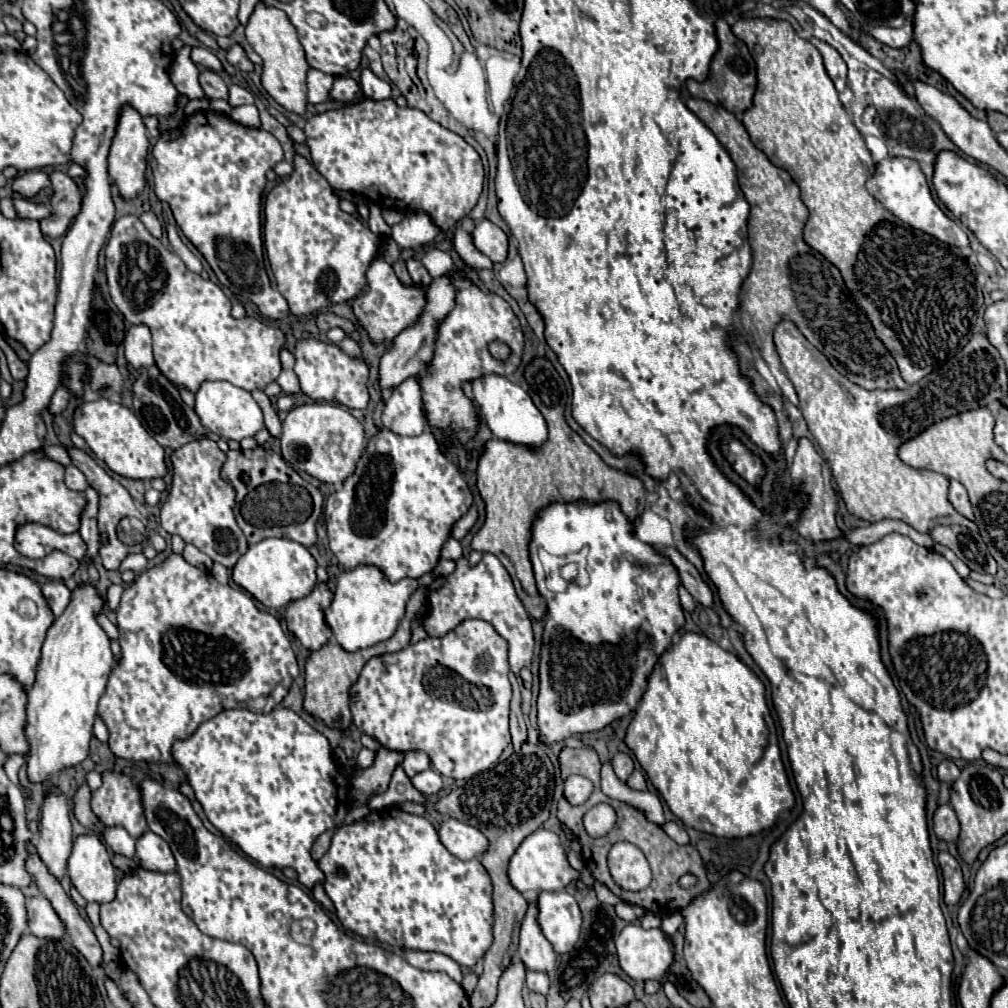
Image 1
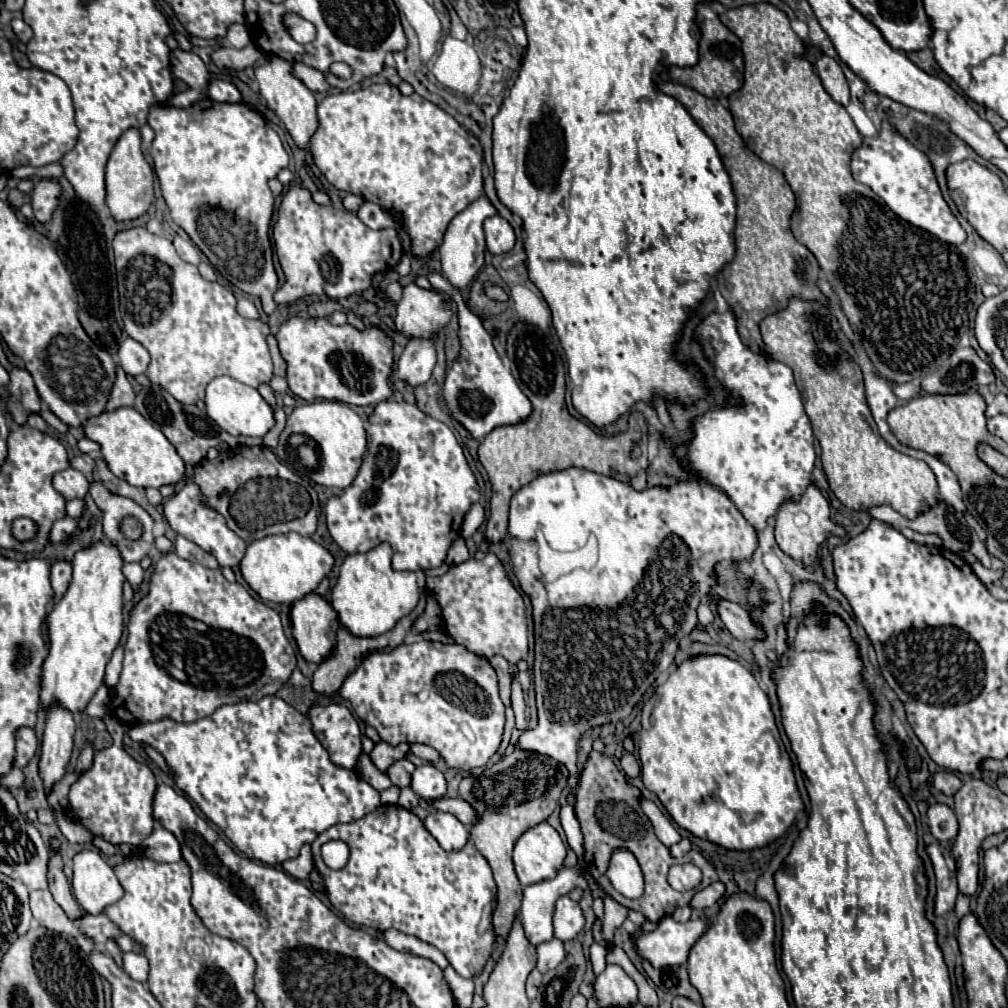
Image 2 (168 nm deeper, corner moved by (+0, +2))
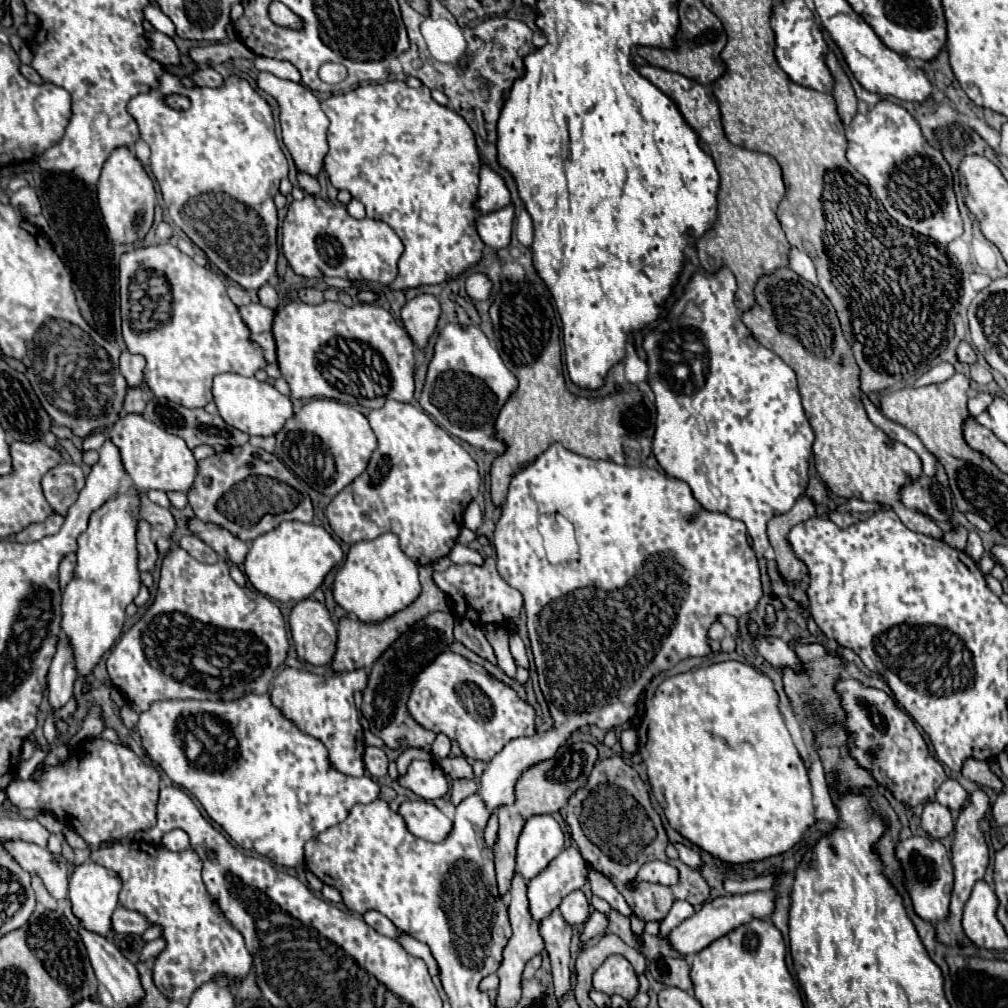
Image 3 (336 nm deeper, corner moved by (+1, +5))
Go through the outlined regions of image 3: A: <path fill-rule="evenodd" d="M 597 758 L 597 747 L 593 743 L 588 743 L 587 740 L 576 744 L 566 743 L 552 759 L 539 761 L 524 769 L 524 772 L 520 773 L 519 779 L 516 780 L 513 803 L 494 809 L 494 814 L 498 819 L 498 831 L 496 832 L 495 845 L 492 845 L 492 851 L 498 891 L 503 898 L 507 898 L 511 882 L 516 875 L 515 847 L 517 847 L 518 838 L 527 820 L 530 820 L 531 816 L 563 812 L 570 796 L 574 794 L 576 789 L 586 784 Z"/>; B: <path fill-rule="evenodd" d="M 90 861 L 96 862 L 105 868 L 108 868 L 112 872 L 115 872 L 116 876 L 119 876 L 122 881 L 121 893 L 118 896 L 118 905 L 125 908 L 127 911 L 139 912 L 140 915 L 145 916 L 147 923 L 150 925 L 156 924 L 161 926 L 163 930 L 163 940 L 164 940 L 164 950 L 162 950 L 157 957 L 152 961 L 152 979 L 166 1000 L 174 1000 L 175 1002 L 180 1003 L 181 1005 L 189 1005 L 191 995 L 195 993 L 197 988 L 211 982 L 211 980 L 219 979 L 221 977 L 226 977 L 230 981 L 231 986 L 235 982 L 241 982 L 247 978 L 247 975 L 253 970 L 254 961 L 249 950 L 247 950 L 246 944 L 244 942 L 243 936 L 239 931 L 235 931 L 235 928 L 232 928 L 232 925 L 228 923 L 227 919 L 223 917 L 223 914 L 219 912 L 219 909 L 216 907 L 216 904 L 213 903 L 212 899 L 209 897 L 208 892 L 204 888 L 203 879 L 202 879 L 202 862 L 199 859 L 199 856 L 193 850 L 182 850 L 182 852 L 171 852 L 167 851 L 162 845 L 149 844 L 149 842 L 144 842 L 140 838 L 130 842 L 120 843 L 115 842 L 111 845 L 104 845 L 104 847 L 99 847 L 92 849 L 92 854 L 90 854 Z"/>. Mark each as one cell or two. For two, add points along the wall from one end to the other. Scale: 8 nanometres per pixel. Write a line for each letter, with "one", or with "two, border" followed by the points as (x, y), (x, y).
A: one
B: one

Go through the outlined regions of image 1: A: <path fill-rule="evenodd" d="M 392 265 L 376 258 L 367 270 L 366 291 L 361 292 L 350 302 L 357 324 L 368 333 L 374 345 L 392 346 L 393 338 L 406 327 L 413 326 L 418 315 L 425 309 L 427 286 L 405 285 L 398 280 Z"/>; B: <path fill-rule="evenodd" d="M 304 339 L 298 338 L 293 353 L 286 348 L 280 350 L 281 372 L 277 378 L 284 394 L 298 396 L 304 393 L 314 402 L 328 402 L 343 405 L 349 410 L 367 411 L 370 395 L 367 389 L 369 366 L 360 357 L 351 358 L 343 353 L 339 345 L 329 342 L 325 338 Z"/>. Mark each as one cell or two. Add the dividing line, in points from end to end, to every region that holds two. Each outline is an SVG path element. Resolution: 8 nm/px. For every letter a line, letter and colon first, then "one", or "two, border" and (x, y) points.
A: one
B: two, border (293, 353), (295, 359), (293, 371), (299, 381), (301, 392)

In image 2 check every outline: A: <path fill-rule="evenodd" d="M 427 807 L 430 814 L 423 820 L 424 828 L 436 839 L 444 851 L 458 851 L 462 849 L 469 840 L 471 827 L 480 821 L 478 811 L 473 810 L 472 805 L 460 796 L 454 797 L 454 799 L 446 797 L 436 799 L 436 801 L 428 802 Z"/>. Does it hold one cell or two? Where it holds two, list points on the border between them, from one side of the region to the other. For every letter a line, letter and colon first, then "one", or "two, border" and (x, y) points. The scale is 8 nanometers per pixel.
A: two, border (429, 809), (451, 812), (469, 831)

